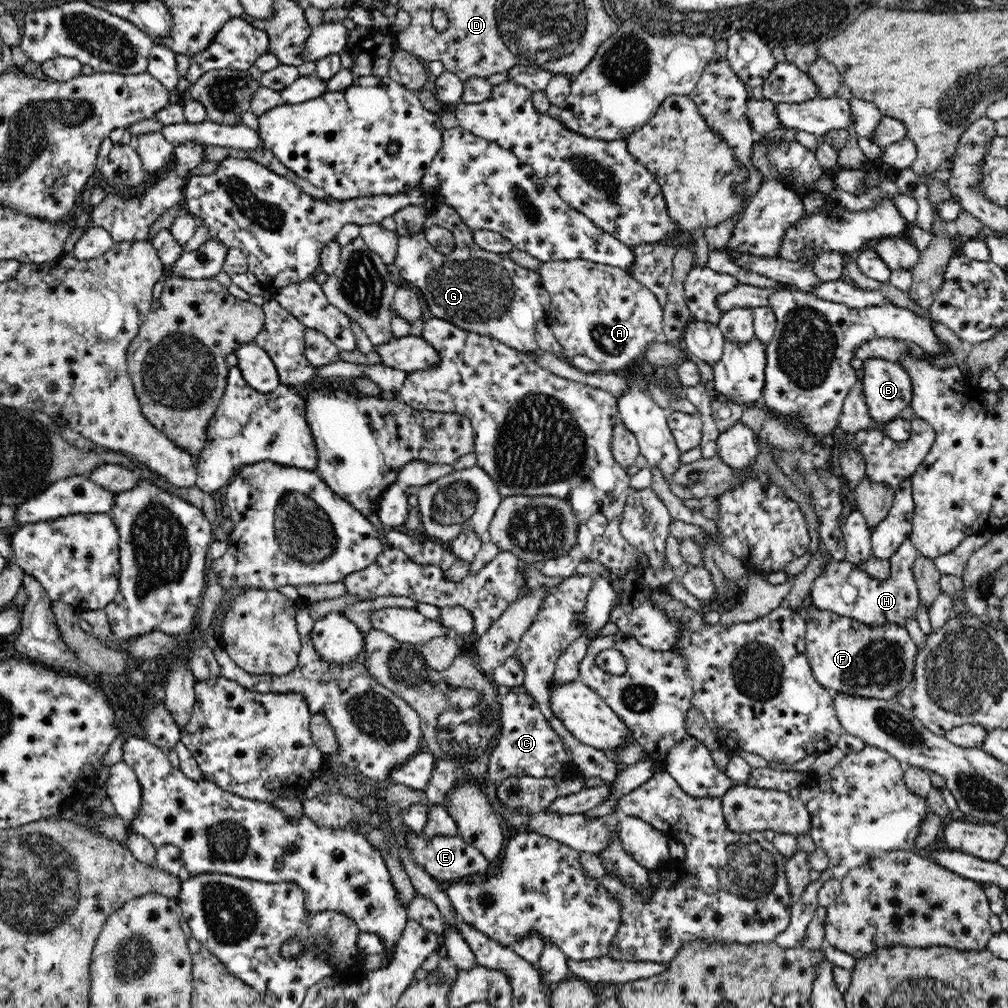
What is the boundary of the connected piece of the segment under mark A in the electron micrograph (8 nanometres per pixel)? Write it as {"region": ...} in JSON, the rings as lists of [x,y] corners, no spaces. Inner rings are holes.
{"region":[[[576,259],[543,262],[537,273],[551,298],[544,322],[556,335],[568,360],[576,356],[586,356],[600,366],[601,372],[616,371],[640,357],[645,346],[654,341],[658,332],[662,332],[663,308],[654,293],[636,282],[624,269]]]}

